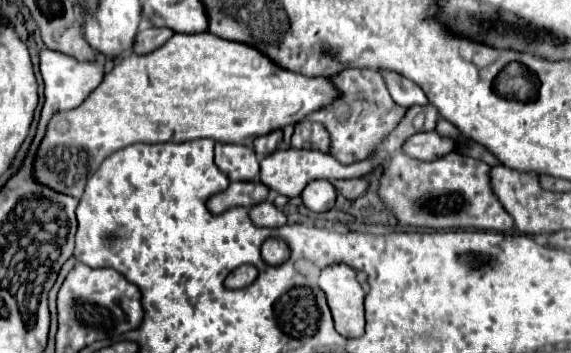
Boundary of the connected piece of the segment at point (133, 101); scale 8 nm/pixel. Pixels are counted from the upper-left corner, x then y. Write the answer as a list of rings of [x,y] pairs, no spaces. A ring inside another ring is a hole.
[[[199,32],[199,34],[175,34],[167,44],[163,44],[159,50],[147,54],[147,56],[139,56],[139,54],[129,54],[125,60],[117,62],[115,68],[103,78],[103,82],[99,84],[99,88],[95,88],[95,92],[91,92],[91,96],[75,110],[71,112],[59,112],[51,118],[49,128],[47,128],[47,136],[41,142],[37,160],[35,160],[35,168],[37,168],[37,176],[39,180],[43,180],[43,184],[51,186],[53,190],[59,190],[63,194],[69,194],[73,198],[81,198],[87,180],[99,170],[99,166],[103,164],[103,160],[111,154],[115,154],[117,150],[129,146],[129,144],[137,144],[137,142],[147,142],[147,144],[157,144],[157,142],[187,142],[187,140],[197,140],[197,138],[211,138],[215,142],[225,142],[225,144],[251,144],[255,138],[265,136],[277,128],[285,128],[289,124],[297,124],[299,120],[303,122],[309,114],[323,110],[327,106],[331,106],[337,98],[341,96],[339,88],[335,88],[335,84],[329,80],[329,76],[303,76],[299,72],[287,72],[285,68],[279,68],[279,64],[275,64],[273,60],[267,60],[267,56],[263,56],[263,52],[259,52],[257,48],[251,48],[249,44],[235,44],[233,40],[223,40],[221,36],[211,36],[211,32]]]

